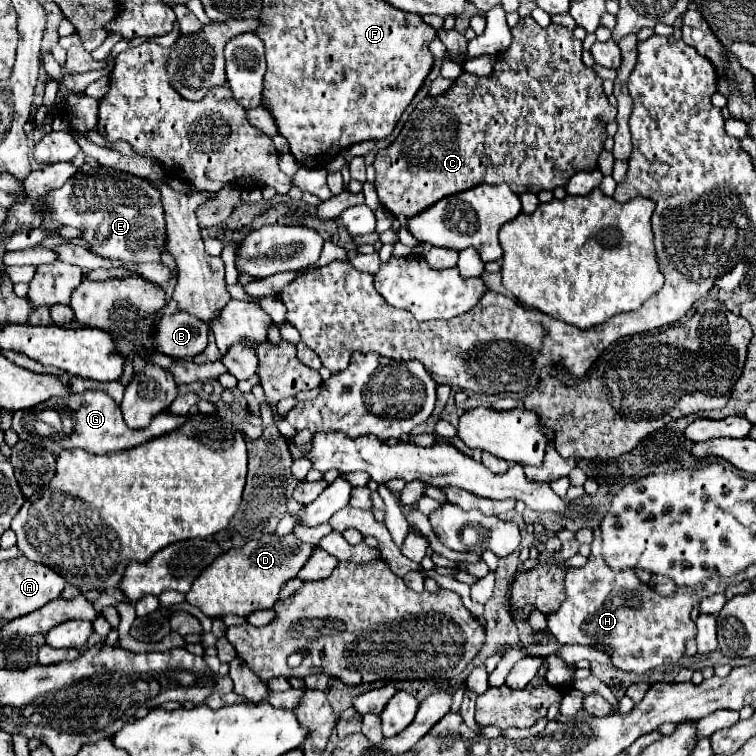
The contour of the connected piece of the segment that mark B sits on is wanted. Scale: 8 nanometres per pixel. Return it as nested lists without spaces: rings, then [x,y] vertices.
[[[177,312],[177,314],[163,314],[157,320],[155,332],[153,332],[153,344],[157,348],[157,352],[167,354],[171,358],[193,358],[199,352],[205,350],[207,346],[207,324],[201,324],[201,320],[197,320],[197,316],[189,316],[187,312]]]

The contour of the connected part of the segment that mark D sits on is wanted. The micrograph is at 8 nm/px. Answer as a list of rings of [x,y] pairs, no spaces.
[[[267,534],[259,540],[249,540],[243,548],[233,548],[221,554],[209,568],[205,568],[205,572],[197,576],[191,590],[185,594],[187,602],[211,618],[225,614],[249,616],[255,610],[273,608],[273,604],[279,600],[279,588],[297,576],[311,552],[313,548],[301,544],[293,534],[283,538]]]

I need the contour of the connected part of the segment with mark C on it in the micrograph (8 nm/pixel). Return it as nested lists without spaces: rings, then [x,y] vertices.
[[[531,16],[521,18],[519,24],[511,28],[511,34],[513,42],[505,52],[497,54],[491,76],[461,74],[441,96],[421,100],[395,142],[375,154],[375,188],[381,204],[393,216],[415,216],[437,200],[483,182],[505,182],[515,194],[539,194],[541,190],[565,186],[577,172],[597,168],[597,158],[607,138],[605,126],[615,120],[617,108],[607,102],[601,86],[603,80],[593,68],[581,62],[581,40],[577,40],[571,30],[557,24],[541,28]]]

